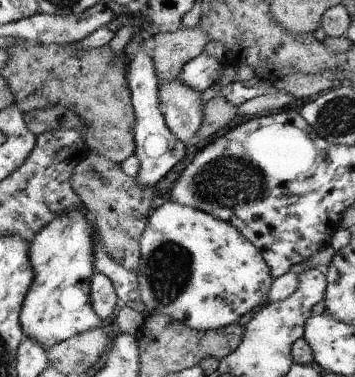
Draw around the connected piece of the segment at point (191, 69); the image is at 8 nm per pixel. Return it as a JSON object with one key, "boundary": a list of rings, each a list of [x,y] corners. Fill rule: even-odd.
{"boundary":[[[200,54],[182,68],[178,81],[186,83],[192,89],[203,92],[216,83],[220,70],[221,60],[212,57],[212,55]]]}

